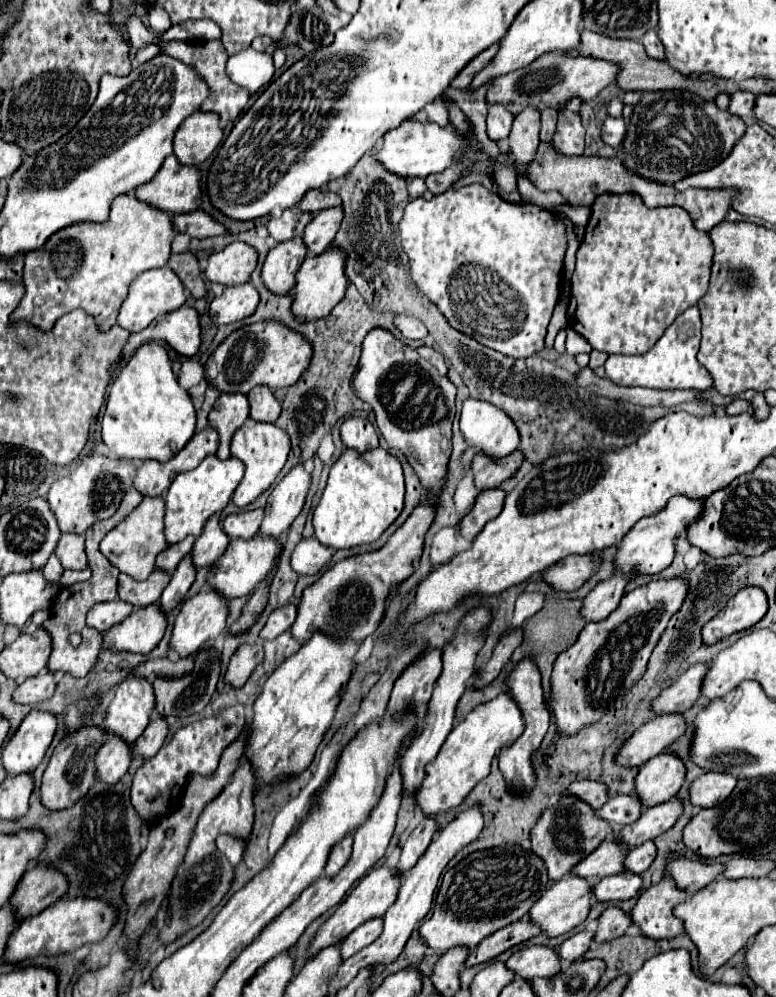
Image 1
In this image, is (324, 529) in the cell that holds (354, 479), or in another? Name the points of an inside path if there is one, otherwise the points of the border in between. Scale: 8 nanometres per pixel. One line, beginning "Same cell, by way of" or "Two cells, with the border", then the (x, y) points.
Same cell, by way of (333, 500)

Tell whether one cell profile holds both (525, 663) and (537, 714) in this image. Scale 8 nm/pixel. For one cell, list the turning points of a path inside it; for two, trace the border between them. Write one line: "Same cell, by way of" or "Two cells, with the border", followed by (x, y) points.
Same cell, by way of (531, 713)

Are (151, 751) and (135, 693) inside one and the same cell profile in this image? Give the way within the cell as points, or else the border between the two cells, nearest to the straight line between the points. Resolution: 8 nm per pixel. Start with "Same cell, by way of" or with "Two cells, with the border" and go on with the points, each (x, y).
Two cells, with the border (130, 744), (133, 744), (135, 739), (138, 739), (143, 734), (143, 731), (145, 731), (147, 725), (154, 717)

